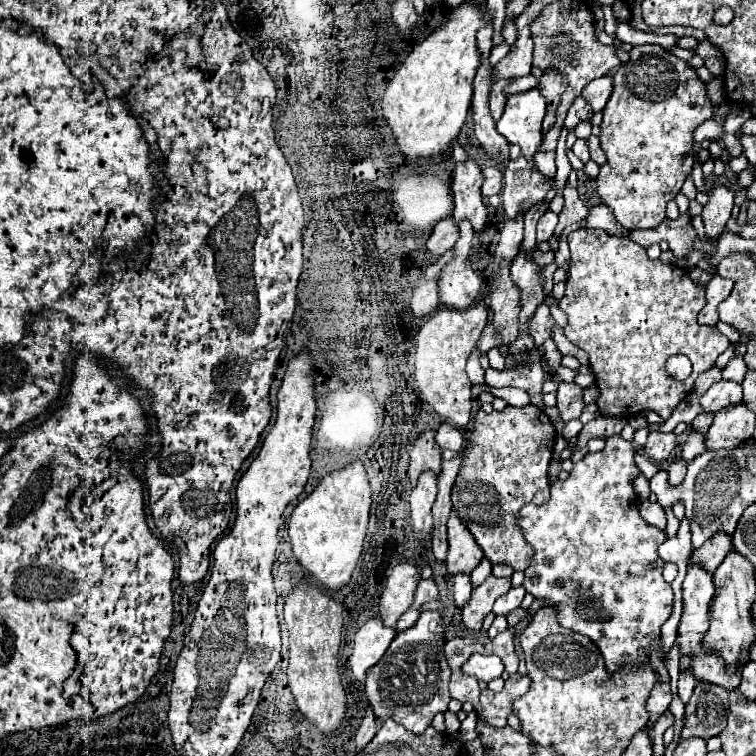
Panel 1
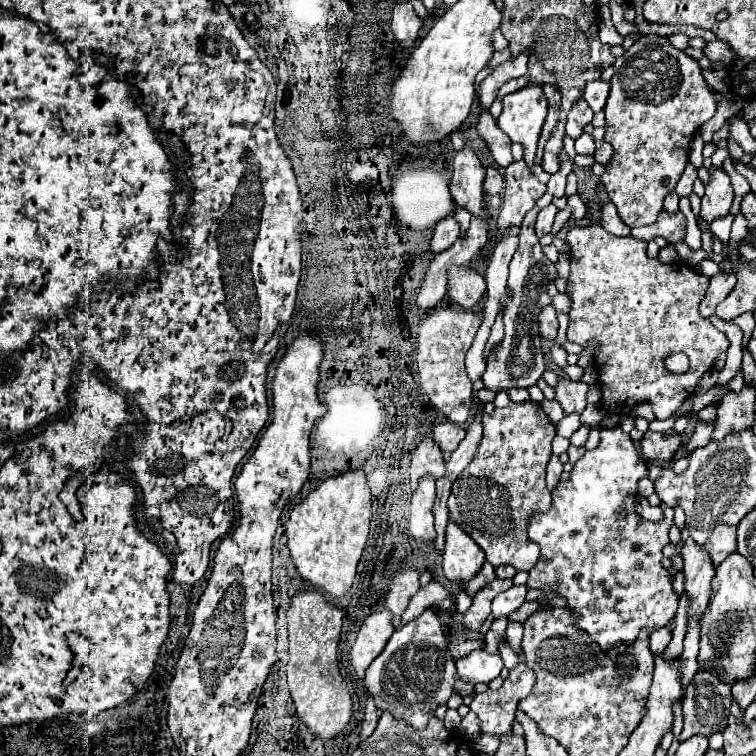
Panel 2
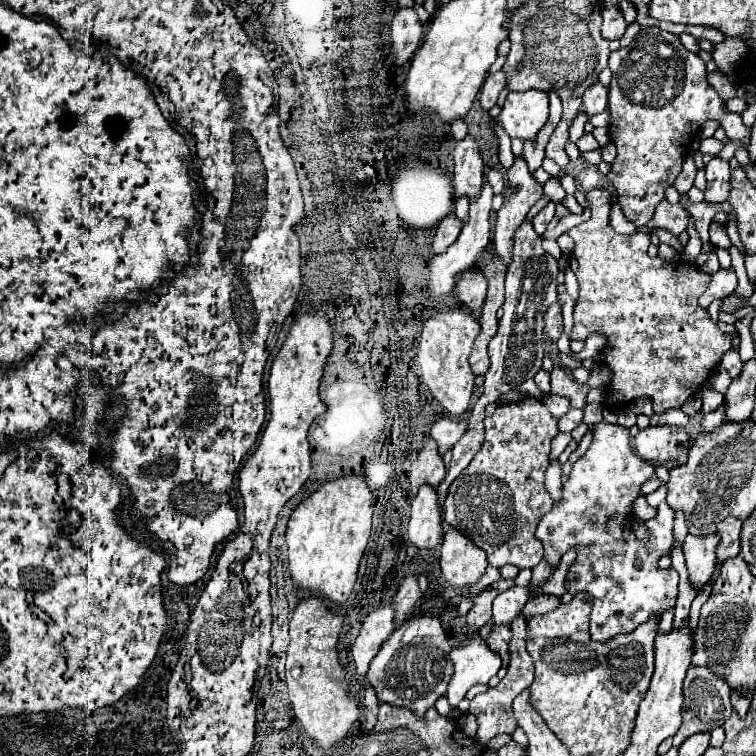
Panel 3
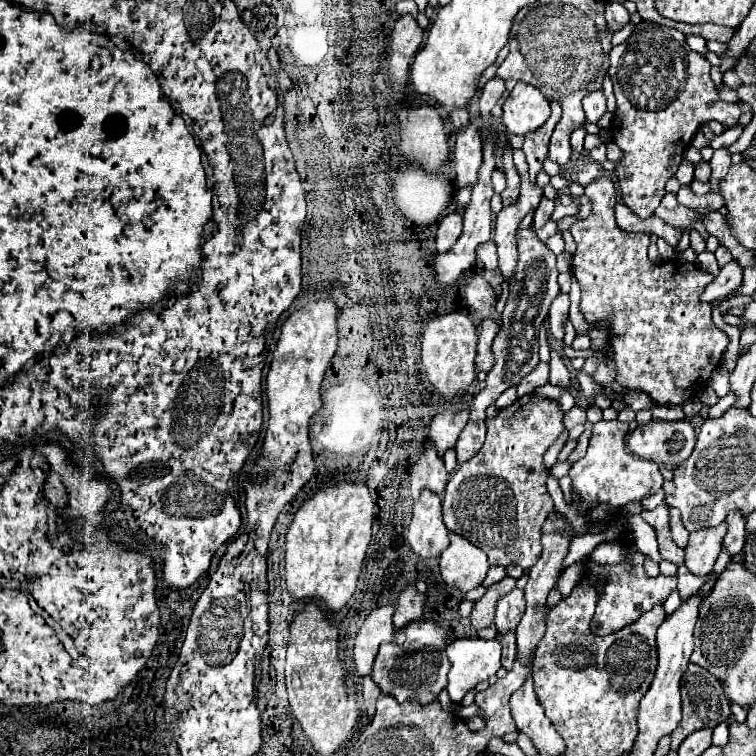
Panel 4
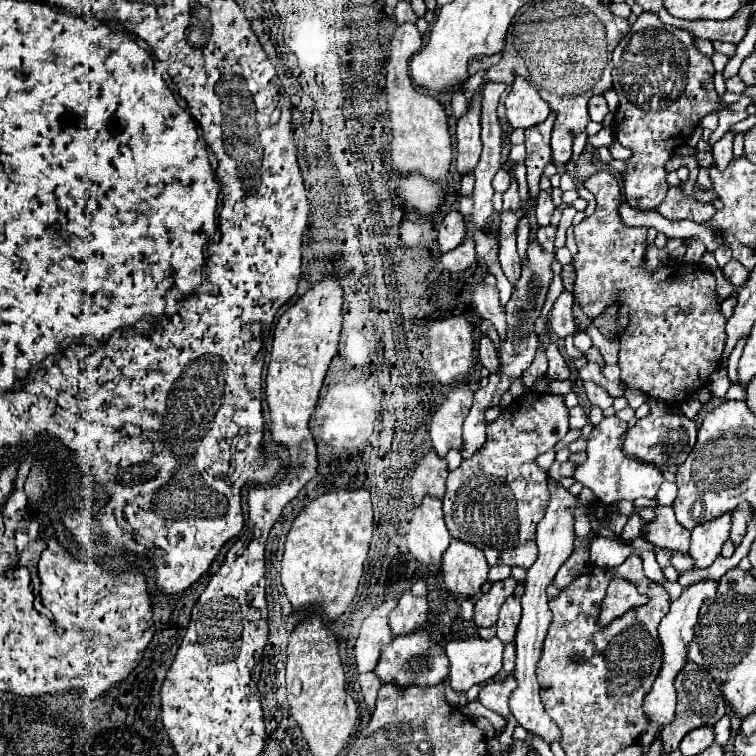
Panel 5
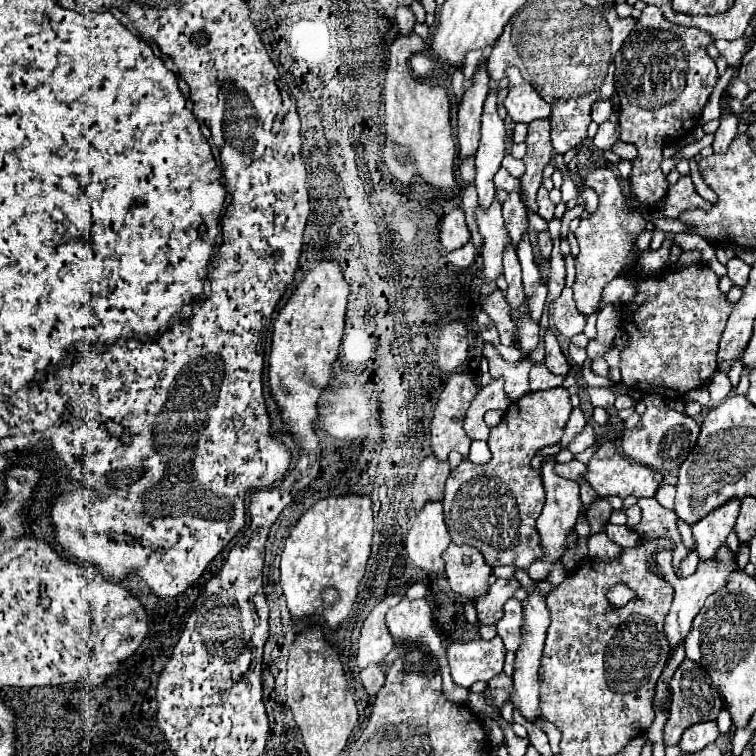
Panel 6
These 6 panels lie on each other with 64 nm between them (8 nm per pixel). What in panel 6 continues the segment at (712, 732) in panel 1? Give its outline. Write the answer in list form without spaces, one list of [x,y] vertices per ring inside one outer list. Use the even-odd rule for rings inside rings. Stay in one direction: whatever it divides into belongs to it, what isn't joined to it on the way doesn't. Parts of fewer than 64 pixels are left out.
[[[684,660],[678,670],[674,672],[672,680],[670,680],[670,692],[672,692],[672,706],[670,706],[670,718],[664,726],[664,744],[666,746],[676,746],[682,738],[682,732],[686,728],[690,728],[692,724],[698,722],[708,722],[708,720],[716,720],[720,710],[724,710],[724,702],[722,696],[718,694],[718,690],[712,686],[712,680],[708,676],[708,672],[704,668],[700,668],[696,662]]]

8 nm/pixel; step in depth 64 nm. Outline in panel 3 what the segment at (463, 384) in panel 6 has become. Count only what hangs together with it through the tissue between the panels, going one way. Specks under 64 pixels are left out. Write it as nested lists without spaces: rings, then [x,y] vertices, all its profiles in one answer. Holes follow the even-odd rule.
[[[438,418],[432,426],[432,438],[438,442],[440,452],[452,450],[464,432],[466,432],[466,420]]]

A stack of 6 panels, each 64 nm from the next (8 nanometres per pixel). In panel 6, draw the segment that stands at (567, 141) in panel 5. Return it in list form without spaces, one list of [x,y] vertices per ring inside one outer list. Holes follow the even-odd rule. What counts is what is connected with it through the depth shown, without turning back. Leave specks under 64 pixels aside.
[[[606,74],[602,90],[598,94],[586,94],[586,98],[552,100],[552,146],[558,154],[566,154],[572,146],[586,138],[586,128],[592,122],[590,108],[596,100],[610,100],[614,96],[614,74]]]

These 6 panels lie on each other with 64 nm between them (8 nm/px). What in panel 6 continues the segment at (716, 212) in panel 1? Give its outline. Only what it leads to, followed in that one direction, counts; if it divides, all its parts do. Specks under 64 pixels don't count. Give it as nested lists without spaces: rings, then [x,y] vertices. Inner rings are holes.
[[[726,112],[720,118],[720,128],[716,130],[716,138],[712,144],[716,154],[726,154],[730,142],[736,138],[736,130],[738,130],[738,118],[732,112]]]

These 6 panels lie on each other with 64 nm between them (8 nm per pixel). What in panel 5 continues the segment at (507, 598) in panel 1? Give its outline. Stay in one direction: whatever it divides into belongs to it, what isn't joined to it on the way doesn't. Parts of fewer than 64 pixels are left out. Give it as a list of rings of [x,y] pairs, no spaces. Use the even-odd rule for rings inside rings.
[[[510,596],[502,608],[500,608],[500,614],[498,614],[498,638],[508,644],[514,640],[516,636],[516,626],[520,622],[520,598],[518,596]]]

